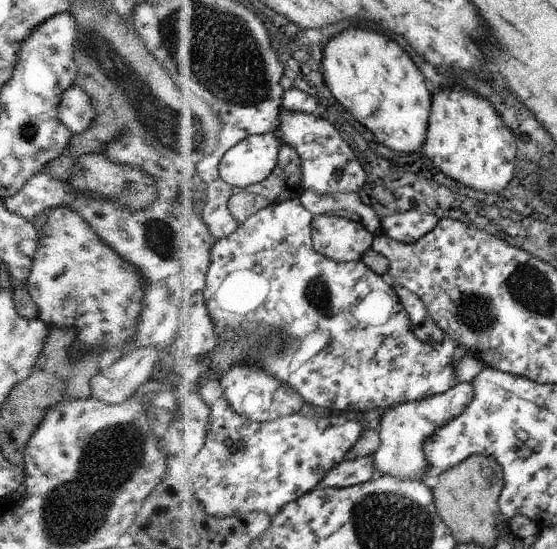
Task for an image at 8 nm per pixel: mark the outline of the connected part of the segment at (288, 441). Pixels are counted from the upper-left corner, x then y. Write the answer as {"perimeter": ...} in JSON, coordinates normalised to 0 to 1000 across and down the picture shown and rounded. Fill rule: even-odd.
{"perimeter":[[[373,685],[364,690],[359,707],[350,707],[379,738],[381,774],[372,809],[352,834],[334,851],[334,872],[341,869],[355,891],[355,909],[368,931],[382,944],[406,947],[420,940],[445,938],[460,931],[497,940],[517,918],[535,913],[553,896],[575,887],[589,863],[627,832],[627,825],[643,811],[654,792],[654,776],[682,781],[695,745],[654,750],[657,767],[643,770],[607,756],[551,758],[528,754],[497,765],[456,769],[451,760],[427,752],[406,719],[406,707],[395,689]]]}

